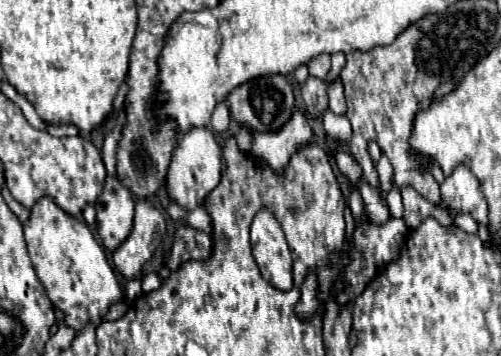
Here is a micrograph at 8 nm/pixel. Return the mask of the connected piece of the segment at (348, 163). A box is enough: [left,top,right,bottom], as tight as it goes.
[333,149,361,185]

